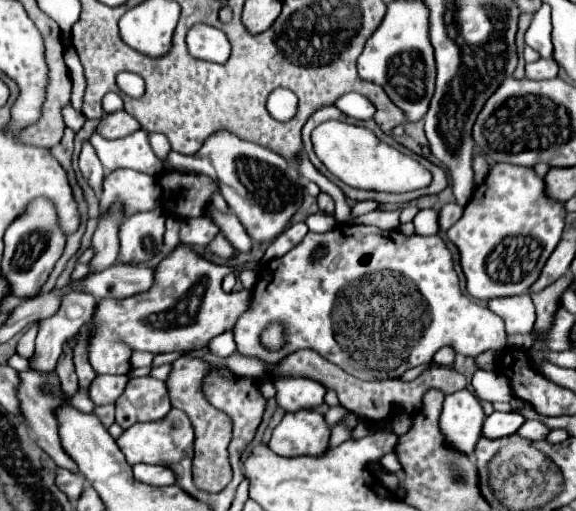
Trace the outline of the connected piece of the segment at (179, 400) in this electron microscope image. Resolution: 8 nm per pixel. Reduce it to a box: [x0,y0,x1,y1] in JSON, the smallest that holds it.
[165,357,235,493]

